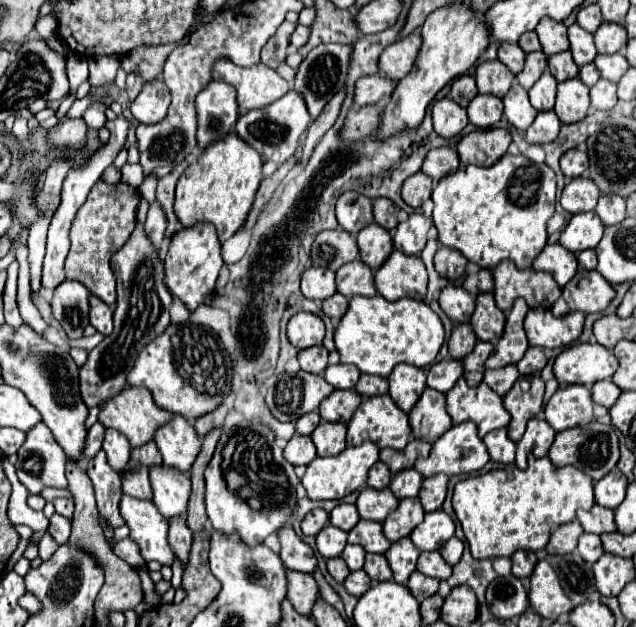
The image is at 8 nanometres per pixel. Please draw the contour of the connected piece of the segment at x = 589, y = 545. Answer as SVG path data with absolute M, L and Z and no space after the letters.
M583 532L579 536L577 550L583 556L583 560L587 560L587 562L595 562L603 554L603 546L601 546L599 536L597 534L587 534L587 532Z

